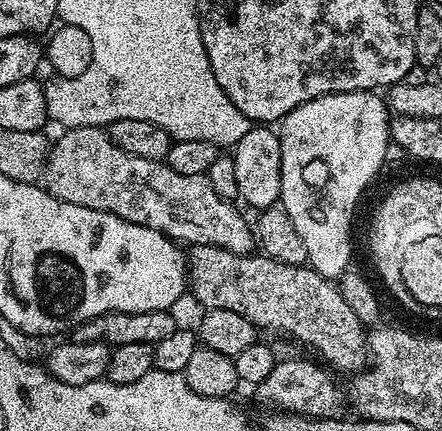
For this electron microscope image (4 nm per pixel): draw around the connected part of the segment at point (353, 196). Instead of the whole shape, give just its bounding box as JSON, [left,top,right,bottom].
[279,90,391,279]

